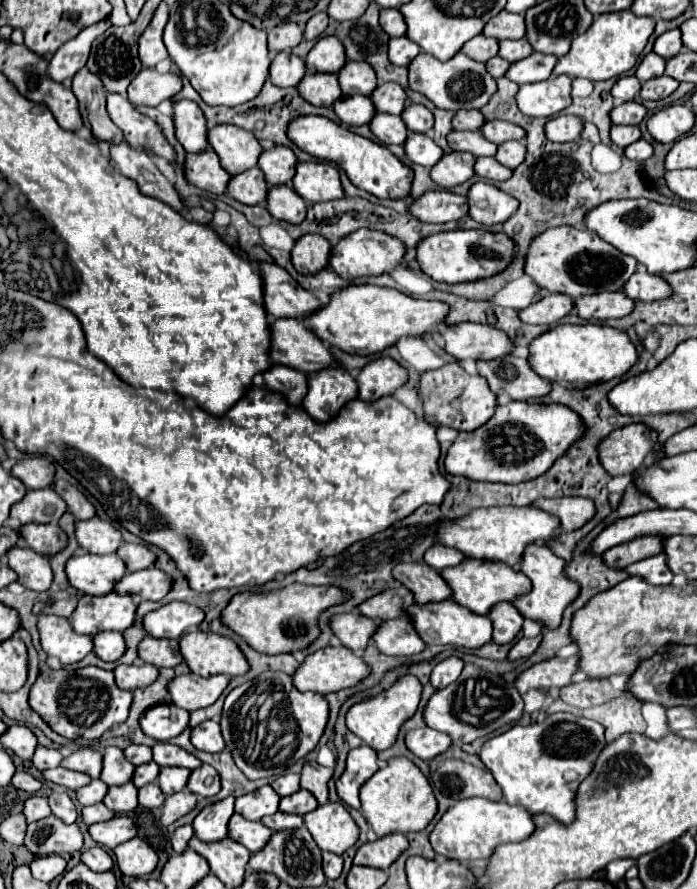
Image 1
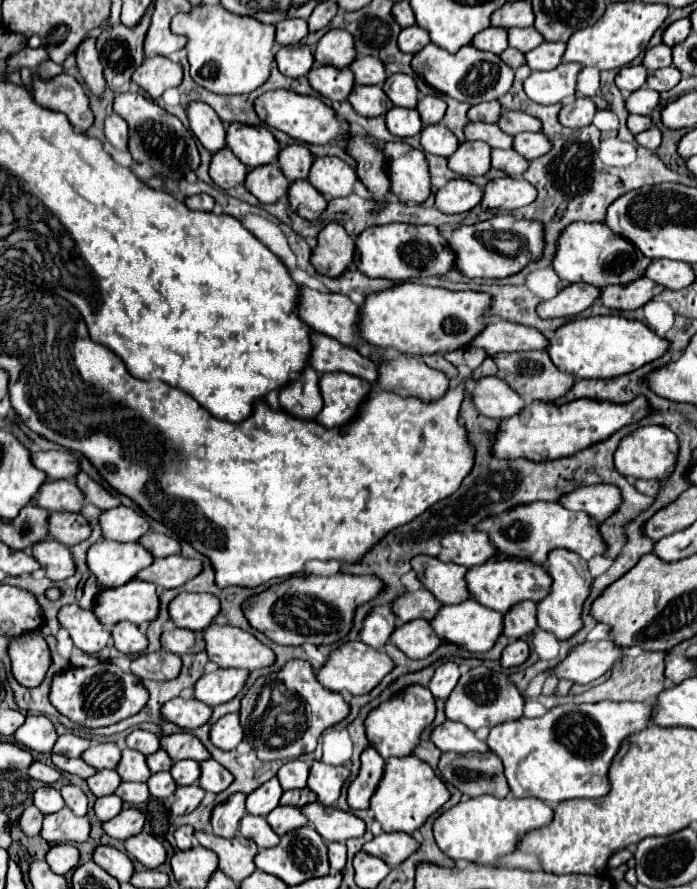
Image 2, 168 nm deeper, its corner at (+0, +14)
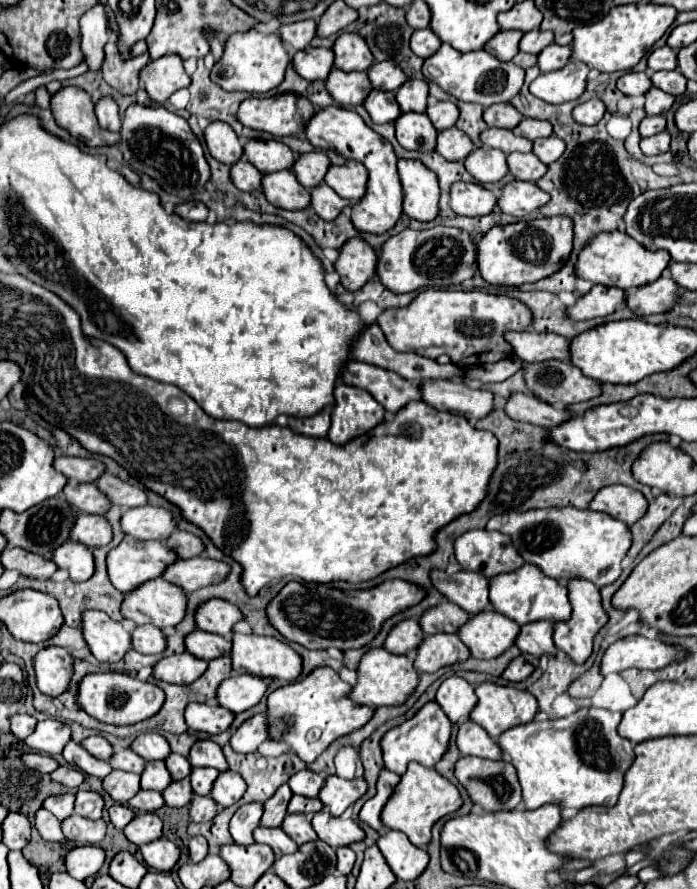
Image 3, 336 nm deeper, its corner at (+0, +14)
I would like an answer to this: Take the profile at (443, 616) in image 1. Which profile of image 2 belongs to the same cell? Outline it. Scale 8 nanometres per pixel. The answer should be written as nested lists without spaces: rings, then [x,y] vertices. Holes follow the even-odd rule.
[[[468,598],[460,604],[440,606],[436,616],[430,620],[430,626],[446,642],[458,644],[460,648],[466,648],[470,652],[486,652],[494,646],[496,638],[502,634],[502,614],[496,610],[480,606],[474,598]]]

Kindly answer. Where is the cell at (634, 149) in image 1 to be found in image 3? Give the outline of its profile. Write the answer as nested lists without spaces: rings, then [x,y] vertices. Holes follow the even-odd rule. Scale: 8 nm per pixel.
[[[662,132],[660,136],[650,136],[640,140],[640,150],[644,156],[656,156],[670,150],[670,134]]]

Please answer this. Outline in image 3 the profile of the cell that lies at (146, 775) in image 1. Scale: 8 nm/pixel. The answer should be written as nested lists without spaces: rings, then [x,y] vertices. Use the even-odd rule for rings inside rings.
[[[170,754],[168,760],[166,760],[166,764],[168,764],[168,770],[172,772],[172,778],[174,778],[174,780],[188,778],[190,772],[192,772],[192,766],[190,766],[188,760],[186,760],[184,756],[180,756],[180,754]]]

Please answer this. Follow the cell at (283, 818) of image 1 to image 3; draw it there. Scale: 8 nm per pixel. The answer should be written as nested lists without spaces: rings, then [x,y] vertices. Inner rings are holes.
[[[288,814],[284,818],[282,830],[288,832],[288,836],[292,836],[292,840],[296,840],[296,844],[306,844],[312,840],[318,840],[318,834],[314,832],[314,828],[310,824],[310,816],[306,816],[306,814]]]

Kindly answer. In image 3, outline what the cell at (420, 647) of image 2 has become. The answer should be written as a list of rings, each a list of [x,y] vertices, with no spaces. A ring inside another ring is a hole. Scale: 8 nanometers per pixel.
[[[456,634],[426,636],[424,644],[416,650],[416,670],[436,672],[442,666],[466,662],[470,658],[468,646]]]

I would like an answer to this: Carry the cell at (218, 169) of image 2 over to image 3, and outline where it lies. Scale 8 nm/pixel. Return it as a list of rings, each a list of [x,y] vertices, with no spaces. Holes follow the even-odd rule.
[[[238,160],[232,166],[232,182],[244,192],[252,192],[262,186],[262,174],[248,160]]]

